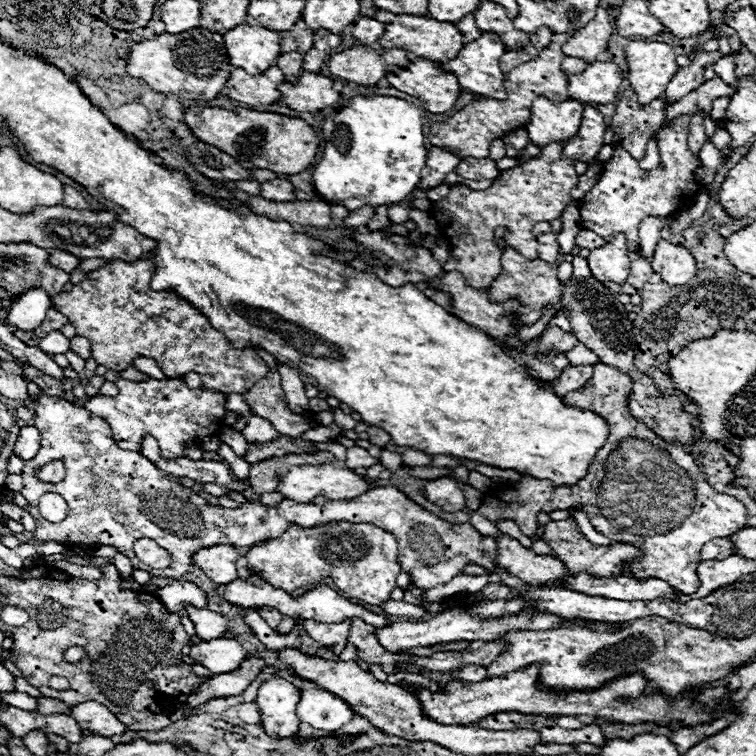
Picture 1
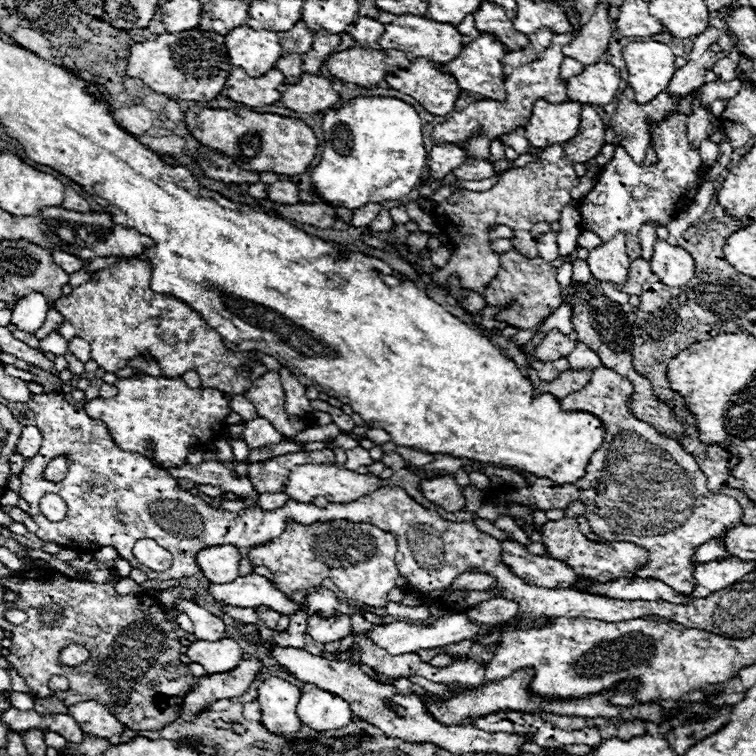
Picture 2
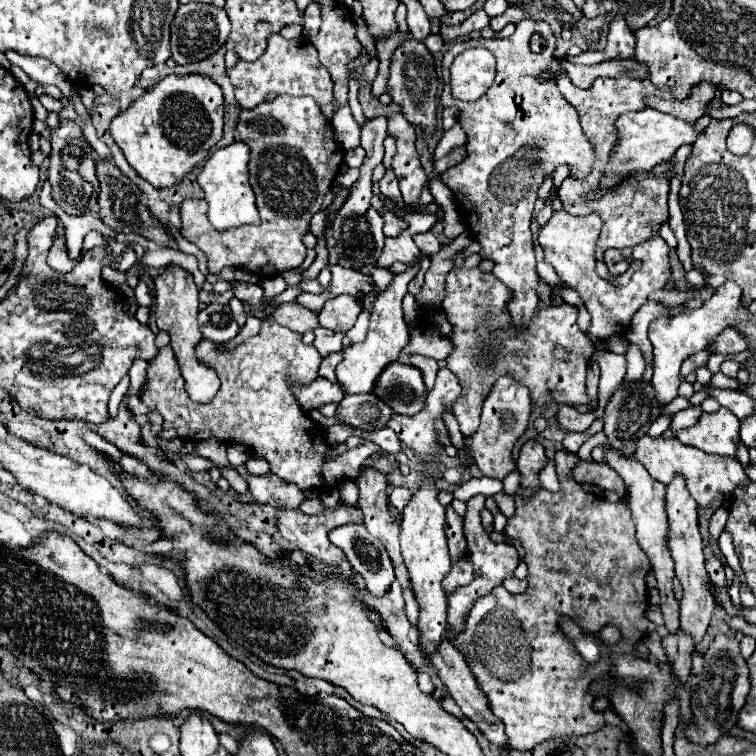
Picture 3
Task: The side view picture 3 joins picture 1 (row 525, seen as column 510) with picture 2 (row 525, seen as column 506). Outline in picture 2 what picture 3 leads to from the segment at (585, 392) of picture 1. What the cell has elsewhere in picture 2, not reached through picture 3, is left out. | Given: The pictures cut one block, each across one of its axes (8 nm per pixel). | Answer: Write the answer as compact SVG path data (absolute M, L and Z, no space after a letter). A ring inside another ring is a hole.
M606 366L596 368L592 380L580 392L572 392L562 400L564 410L590 412L598 416L606 428L606 438L590 458L586 476L574 484L556 486L548 478L538 478L524 472L522 476L528 480L528 488L498 494L491 490L476 514L490 522L494 522L498 516L524 518L526 524L522 530L532 534L536 532L534 510L568 508L570 502L580 500L586 504L586 518L590 520L594 532L606 540L628 540L650 552L646 564L636 570L638 578L658 578L682 594L692 594L696 588L696 564L692 562L696 548L712 538L722 536L736 524L742 524L744 512L732 496L710 492L704 472L676 440L658 434L652 426L632 416L628 408L630 396L630 380ZM616 530L652 530L654 536L620 534Z

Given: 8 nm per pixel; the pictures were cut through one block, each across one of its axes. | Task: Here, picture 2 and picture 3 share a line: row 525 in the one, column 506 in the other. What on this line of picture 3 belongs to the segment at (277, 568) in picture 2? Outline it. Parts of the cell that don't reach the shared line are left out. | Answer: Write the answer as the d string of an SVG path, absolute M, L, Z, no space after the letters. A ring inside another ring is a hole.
M478 266L476 268L454 268L448 278L446 278L446 298L442 302L442 308L446 312L448 322L454 326L454 332L450 334L450 340L454 342L454 352L448 356L448 368L460 378L462 384L462 396L458 398L458 402L454 404L454 416L460 424L460 430L466 438L470 438L476 428L480 426L480 410L482 410L482 402L486 400L490 388L494 386L496 378L500 374L514 374L516 380L520 380L522 384L526 384L530 388L530 398L534 404L538 406L548 406L552 402L560 404L588 404L588 396L586 396L586 366L594 354L594 344L588 342L586 334L578 328L576 318L578 318L578 308L570 306L570 304L562 304L558 308L548 306L536 308L536 316L530 324L530 328L516 332L514 326L510 326L510 318L506 312L506 302L510 300L510 290L506 288L506 284L502 284L500 280L496 280L496 276L492 276L490 272L482 272ZM560 344L564 346L570 356L566 360L556 360L552 350L554 346Z

